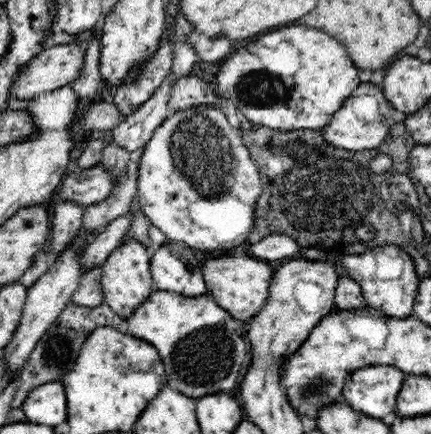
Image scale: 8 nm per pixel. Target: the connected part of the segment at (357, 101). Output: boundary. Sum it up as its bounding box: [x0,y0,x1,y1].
[322,72,401,150]

